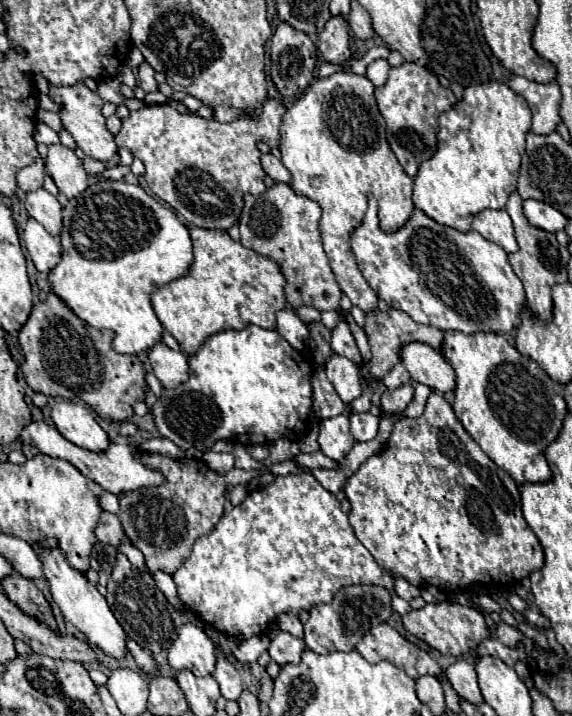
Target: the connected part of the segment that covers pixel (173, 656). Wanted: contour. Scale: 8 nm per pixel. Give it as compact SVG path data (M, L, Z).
M186 623L168 651L168 665L174 671L192 671L196 677L214 673L216 647L210 637L192 623Z

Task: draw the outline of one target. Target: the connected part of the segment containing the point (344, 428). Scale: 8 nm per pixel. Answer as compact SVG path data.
M336 415L332 419L322 421L318 443L326 457L330 457L334 461L344 459L344 455L348 455L348 451L354 445L354 437L350 433L348 419L344 415Z

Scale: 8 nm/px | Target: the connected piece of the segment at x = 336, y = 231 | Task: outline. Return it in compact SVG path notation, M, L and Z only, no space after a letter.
M344 71L316 79L302 99L288 107L280 135L282 163L292 173L290 187L296 195L304 195L322 207L320 235L340 291L364 313L376 313L378 295L356 265L350 237L364 219L368 195L378 201L380 229L384 233L398 231L414 211L414 181L404 173L386 141L386 123L378 111L372 81Z

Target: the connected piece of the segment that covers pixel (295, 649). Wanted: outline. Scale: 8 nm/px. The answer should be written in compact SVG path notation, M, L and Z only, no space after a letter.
M280 631L280 633L272 639L268 653L270 653L272 661L276 661L280 667L286 665L286 663L296 665L296 663L300 663L300 655L302 655L304 647L306 647L306 645L304 645L302 639L296 639L296 637L288 635L286 631Z

